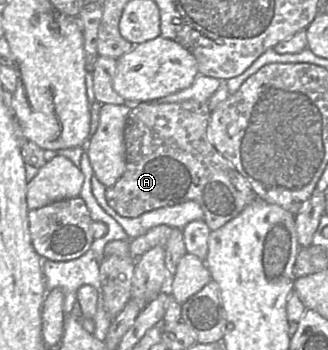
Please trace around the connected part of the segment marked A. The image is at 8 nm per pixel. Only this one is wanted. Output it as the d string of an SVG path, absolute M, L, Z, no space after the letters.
M196 100L161 104L142 102L134 107L125 127L126 168L119 180L106 188L107 203L119 215L135 218L157 208L193 200L201 206L211 231L235 218L256 196L246 178L210 142L210 115L208 102Z

